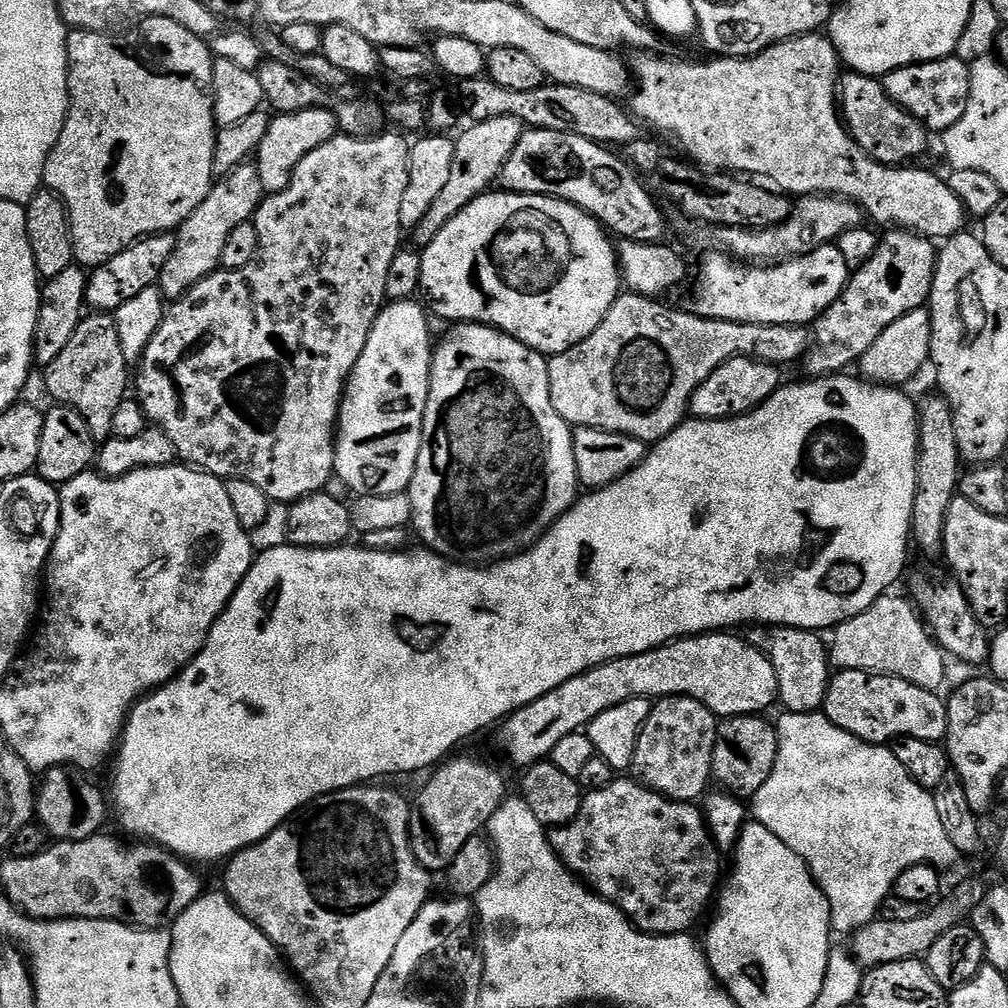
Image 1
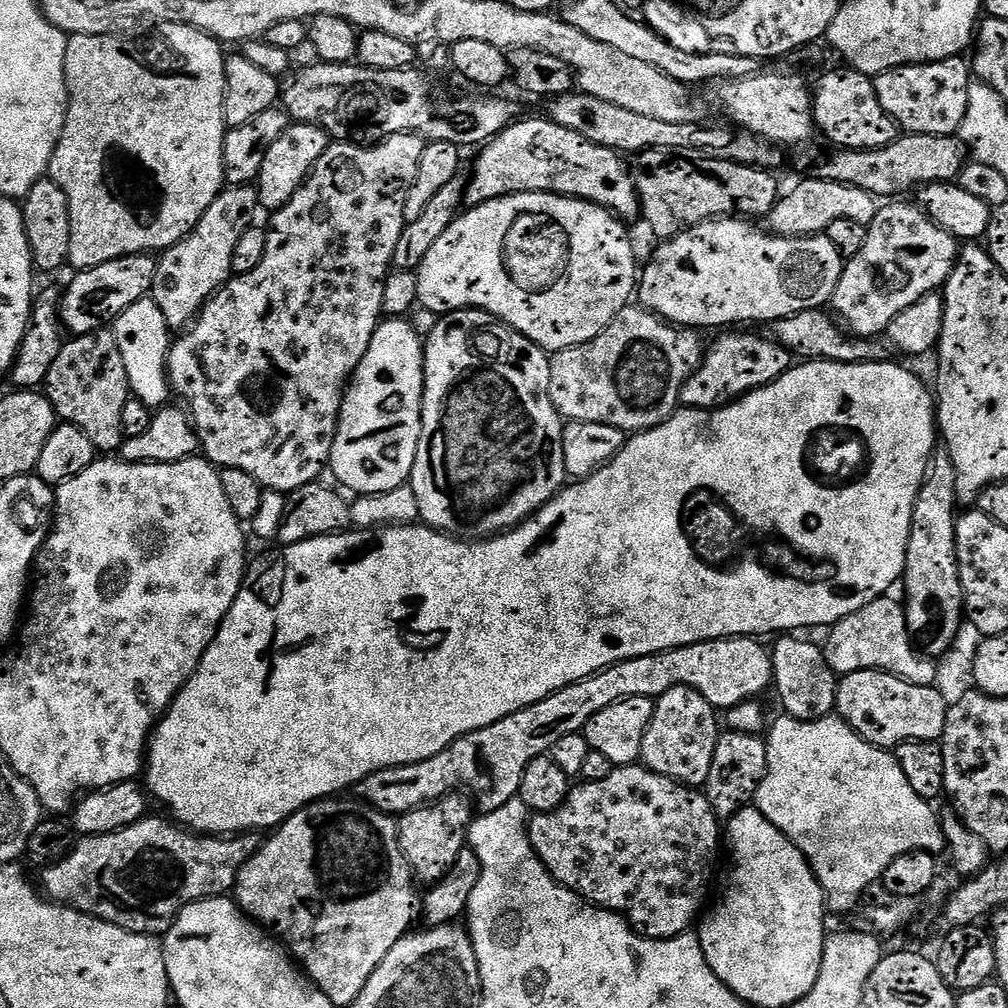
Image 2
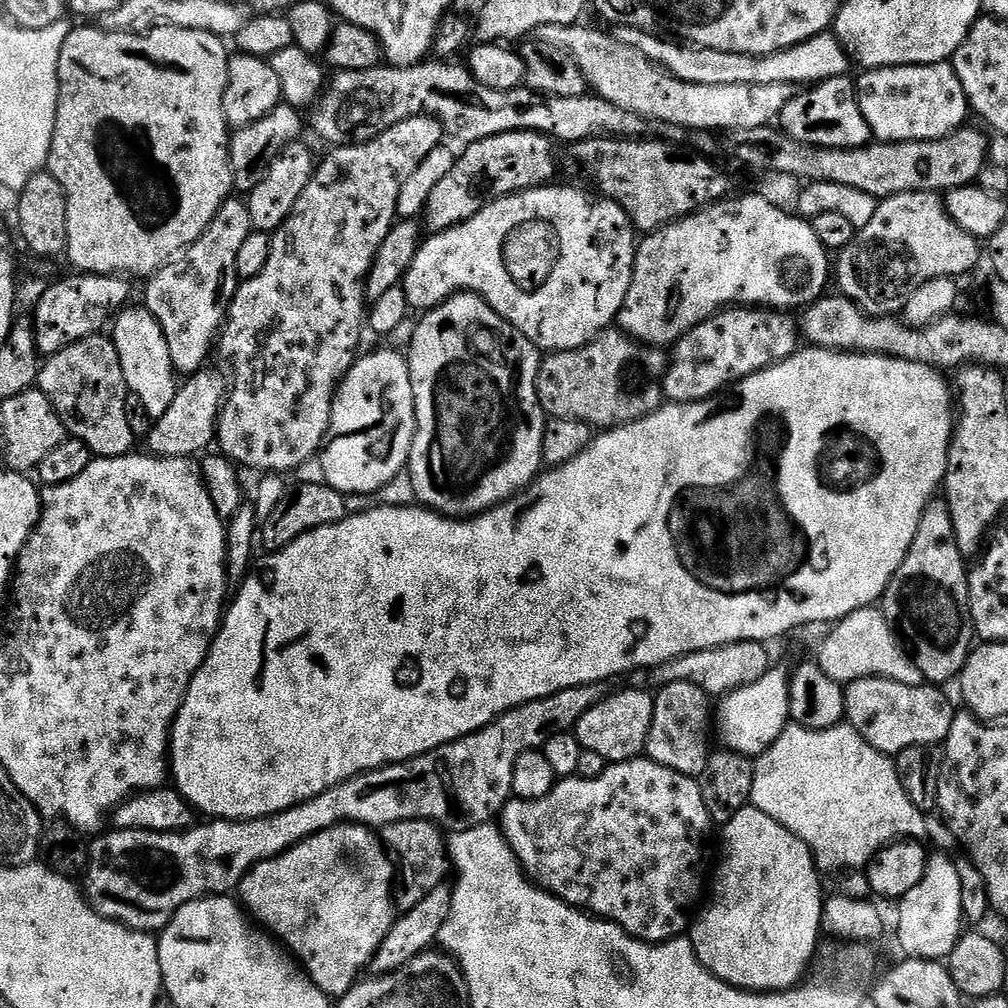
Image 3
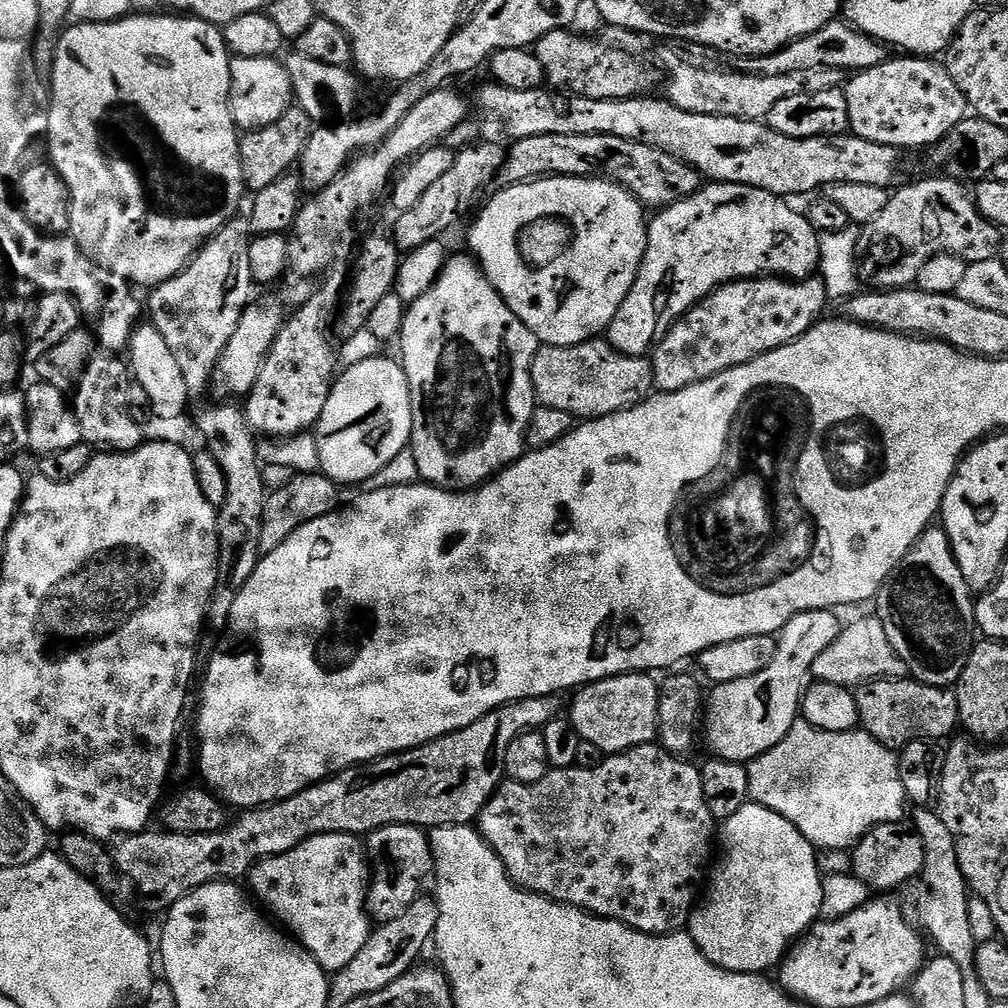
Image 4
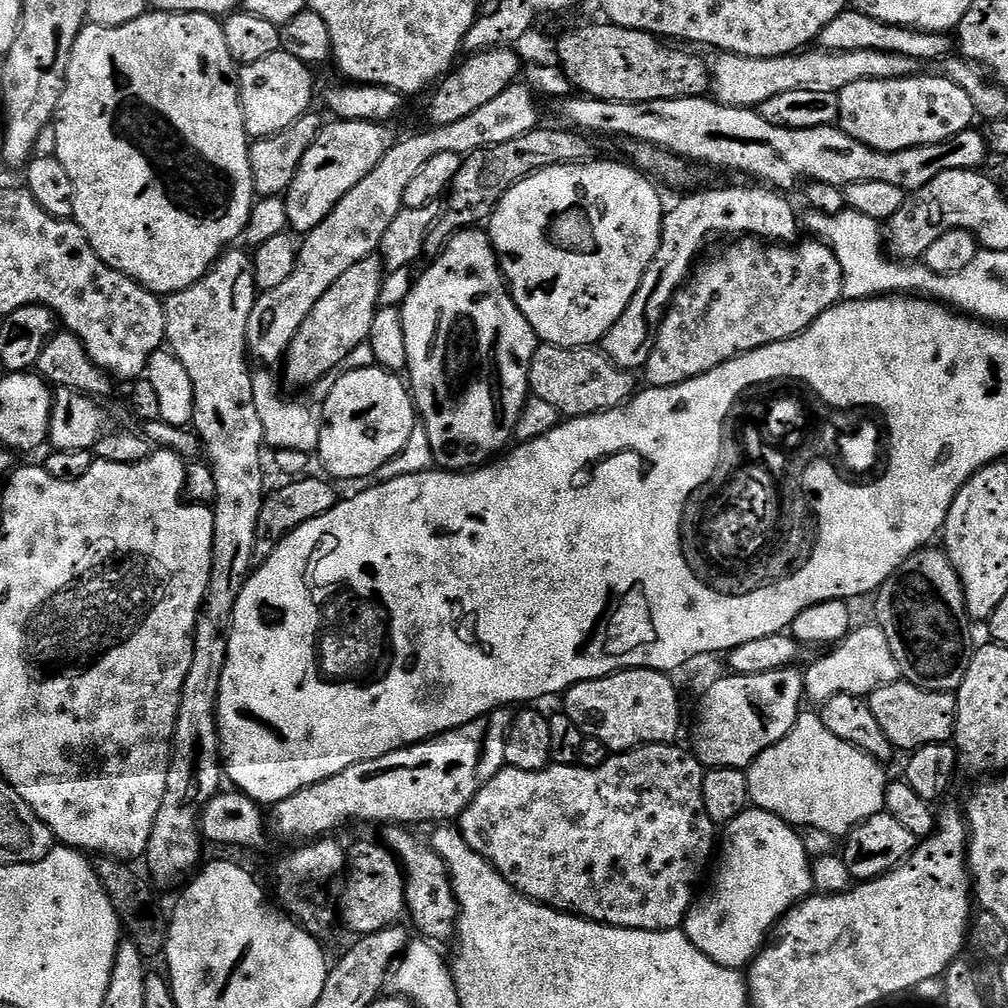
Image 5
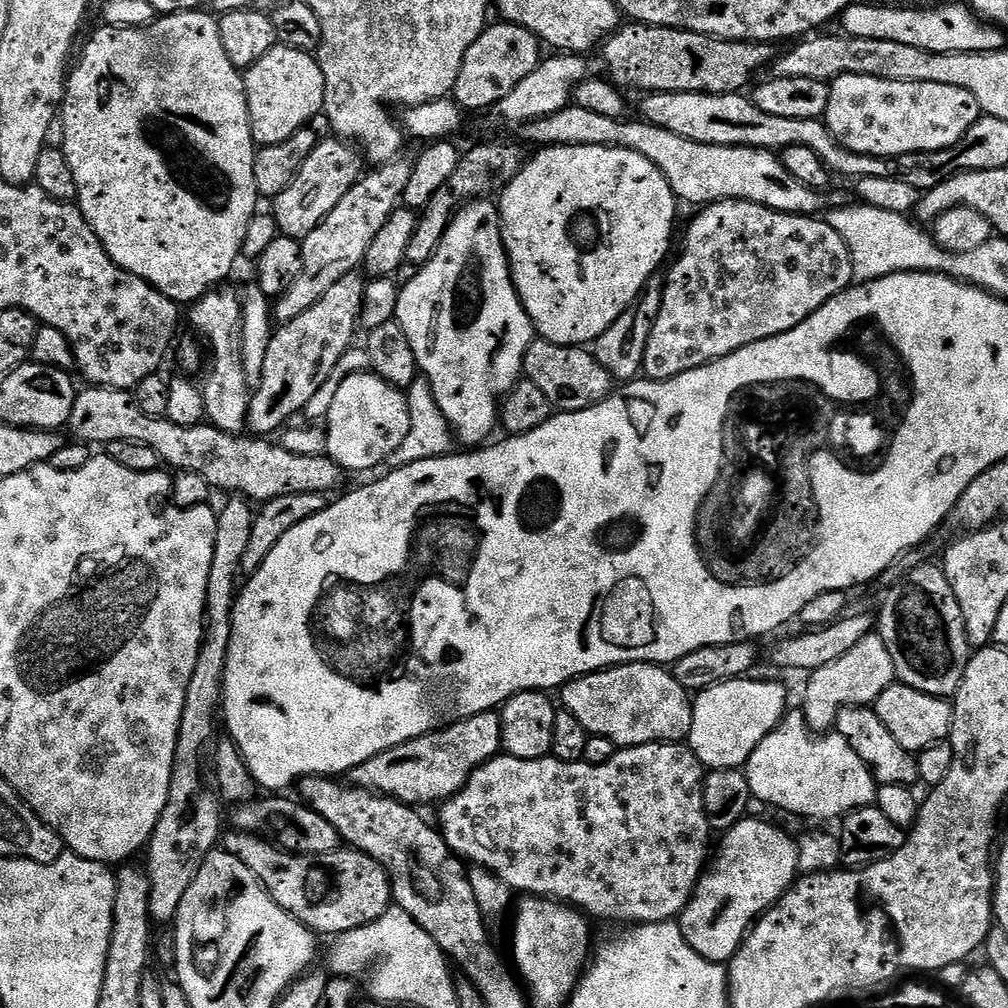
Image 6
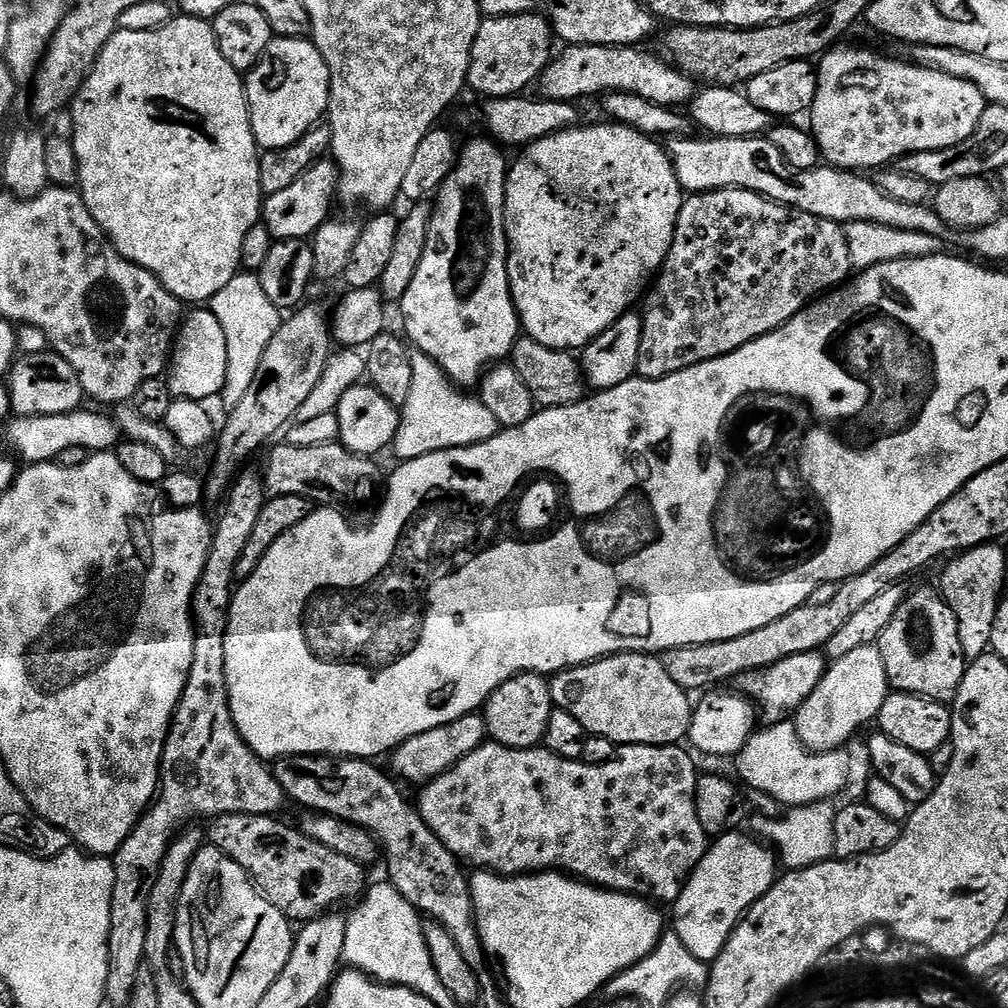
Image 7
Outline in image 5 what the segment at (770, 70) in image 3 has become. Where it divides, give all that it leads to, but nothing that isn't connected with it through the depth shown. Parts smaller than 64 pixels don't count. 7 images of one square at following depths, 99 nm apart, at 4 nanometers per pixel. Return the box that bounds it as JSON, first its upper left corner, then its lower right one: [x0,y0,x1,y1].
[818,10,954,62]

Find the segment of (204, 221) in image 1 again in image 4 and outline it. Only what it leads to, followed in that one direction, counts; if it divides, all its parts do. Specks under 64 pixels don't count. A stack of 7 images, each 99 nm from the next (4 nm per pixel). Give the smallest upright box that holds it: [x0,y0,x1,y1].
[146,218,254,390]

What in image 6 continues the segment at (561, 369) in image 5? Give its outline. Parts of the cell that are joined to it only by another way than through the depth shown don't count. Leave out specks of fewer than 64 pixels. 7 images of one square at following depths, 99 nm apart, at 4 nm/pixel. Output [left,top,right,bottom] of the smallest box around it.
[523,338,613,412]

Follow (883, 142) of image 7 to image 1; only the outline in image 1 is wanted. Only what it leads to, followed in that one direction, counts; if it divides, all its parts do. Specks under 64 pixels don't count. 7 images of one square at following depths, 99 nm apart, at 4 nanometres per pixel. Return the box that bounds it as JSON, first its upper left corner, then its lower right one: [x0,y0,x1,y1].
[883,54,970,134]

